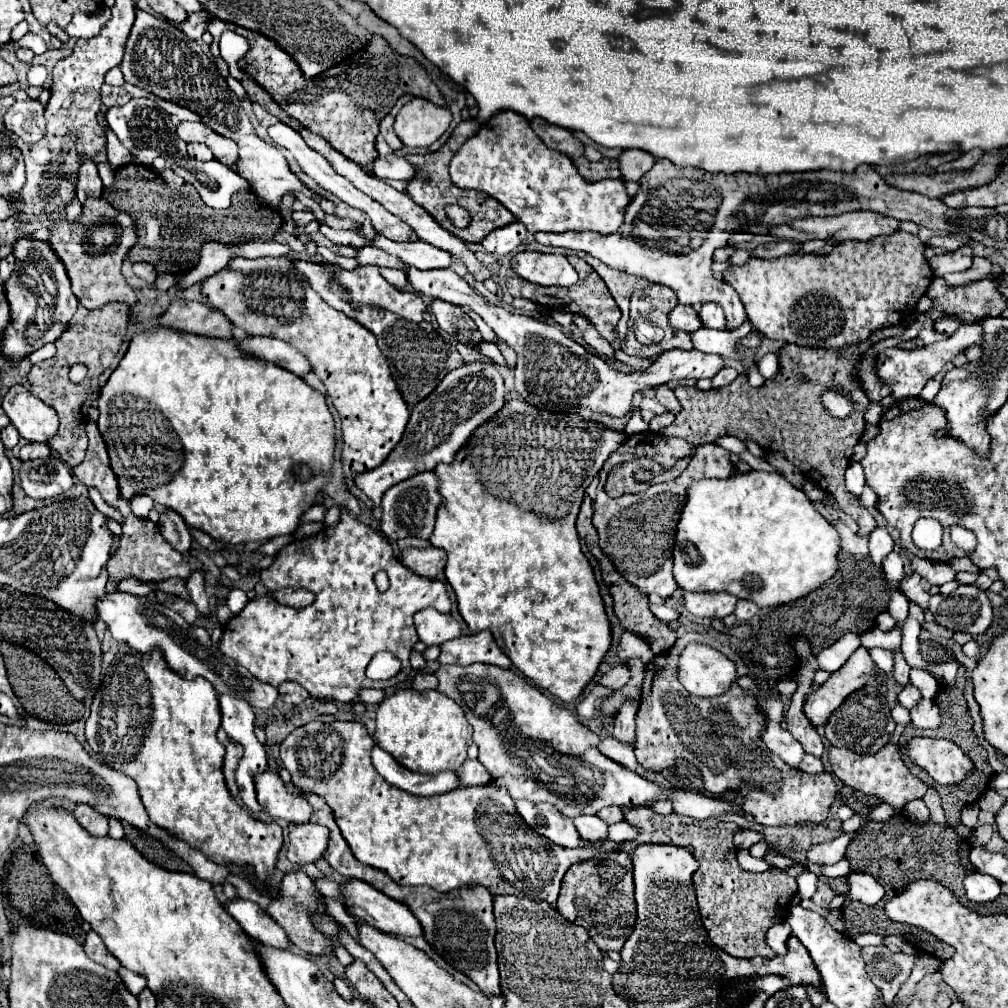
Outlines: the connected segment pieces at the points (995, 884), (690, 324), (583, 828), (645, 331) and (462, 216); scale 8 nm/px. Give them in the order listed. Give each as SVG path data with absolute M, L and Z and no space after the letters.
M970 874L964 878L964 890L972 902L992 902L1000 896L1000 882L988 874Z
M678 304L670 314L668 314L668 322L672 324L672 328L676 330L682 330L682 332L694 332L698 328L702 328L700 324L700 318L698 318L698 312L692 308L692 306L684 306L684 304Z
M578 816L574 818L574 824L580 836L588 842L598 842L608 836L608 824L598 816Z
M642 317L635 320L634 332L637 340L642 344L658 343L663 339L664 335L664 332L660 327L648 322L648 320Z
M448 206L448 208L446 208L446 214L448 214L448 218L450 218L458 228L464 228L464 226L470 222L470 214L468 214L464 208L460 208L460 206Z

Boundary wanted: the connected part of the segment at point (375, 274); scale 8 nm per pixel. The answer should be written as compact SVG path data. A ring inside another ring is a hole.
M322 264L322 268L326 268L326 272L332 276L332 280L336 280L340 284L340 288L348 294L348 300L352 302L352 308L362 308L362 306L382 308L382 310L392 312L392 314L396 314L404 320L410 320L414 324L420 324L424 320L424 314L426 314L424 300L416 292L406 292L406 290L398 290L396 286L392 286L380 274L378 266L358 266L354 270L344 270L344 268L334 266L334 264Z

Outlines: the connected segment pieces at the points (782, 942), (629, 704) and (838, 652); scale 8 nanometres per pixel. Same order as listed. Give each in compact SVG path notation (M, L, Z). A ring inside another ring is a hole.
M786 922L774 924L768 934L766 934L766 944L776 952L776 954L786 954L786 940L790 936L790 928Z
M624 700L624 704L620 706L616 718L614 718L614 728L612 728L612 736L624 742L634 742L634 730L636 730L636 708L638 708L638 700Z
M844 634L840 640L836 640L832 646L824 648L816 660L818 660L818 668L834 674L836 670L840 670L840 666L850 658L850 654L860 646L860 636L858 634Z

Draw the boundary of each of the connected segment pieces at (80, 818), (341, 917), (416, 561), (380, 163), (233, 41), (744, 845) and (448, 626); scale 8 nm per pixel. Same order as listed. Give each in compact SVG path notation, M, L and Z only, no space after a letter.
M78 804L74 810L74 818L94 838L102 838L108 834L108 818L98 814L88 804Z
M322 896L322 901L326 904L328 913L341 925L350 932L350 935L357 941L358 933L356 932L356 926L354 920L346 913L345 907L341 901L333 897L324 897Z
M430 546L430 548L408 548L400 554L400 562L408 566L414 574L436 578L444 572L446 566L446 552L442 548Z
M388 154L388 156L378 156L376 160L372 160L372 172L378 178L394 178L394 180L410 180L416 172L414 166L410 166L402 156L396 154Z
M224 30L222 38L220 38L220 54L222 58L228 62L230 68L238 68L238 60L244 58L244 54L250 50L250 40L232 32L232 30Z
M740 828L734 836L734 844L738 850L748 850L752 844L760 840L762 840L762 834L758 834L756 830L748 830L748 828Z
M424 608L414 614L414 626L418 632L418 638L426 644L442 644L446 640L458 638L460 636L460 624L450 616L442 614L434 608Z

